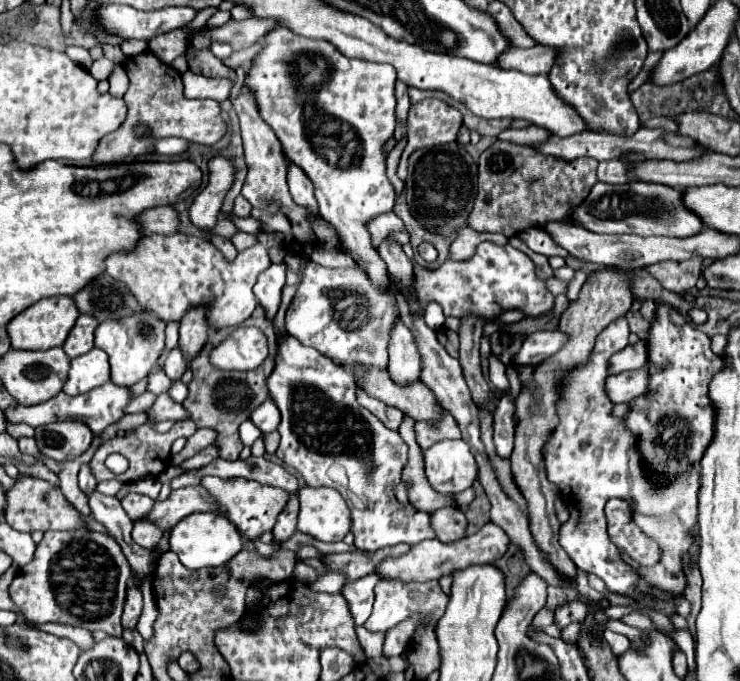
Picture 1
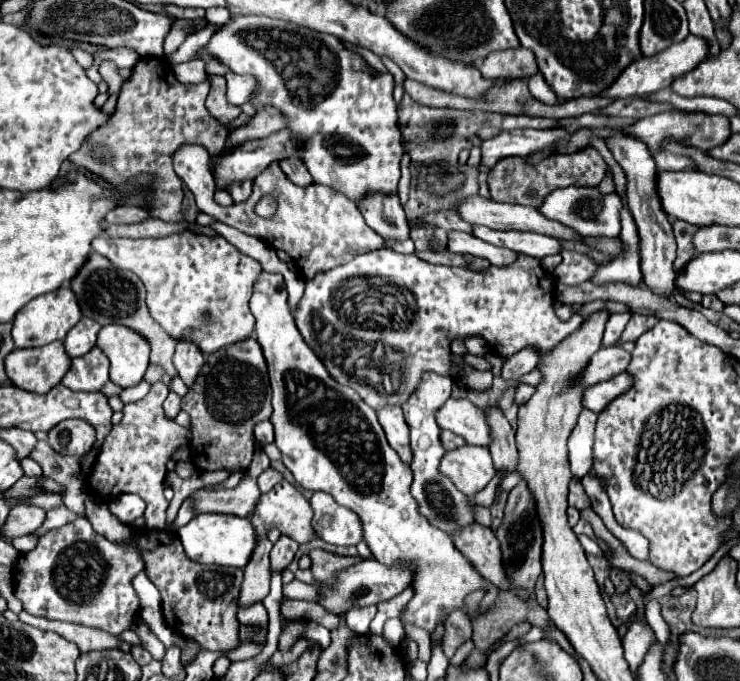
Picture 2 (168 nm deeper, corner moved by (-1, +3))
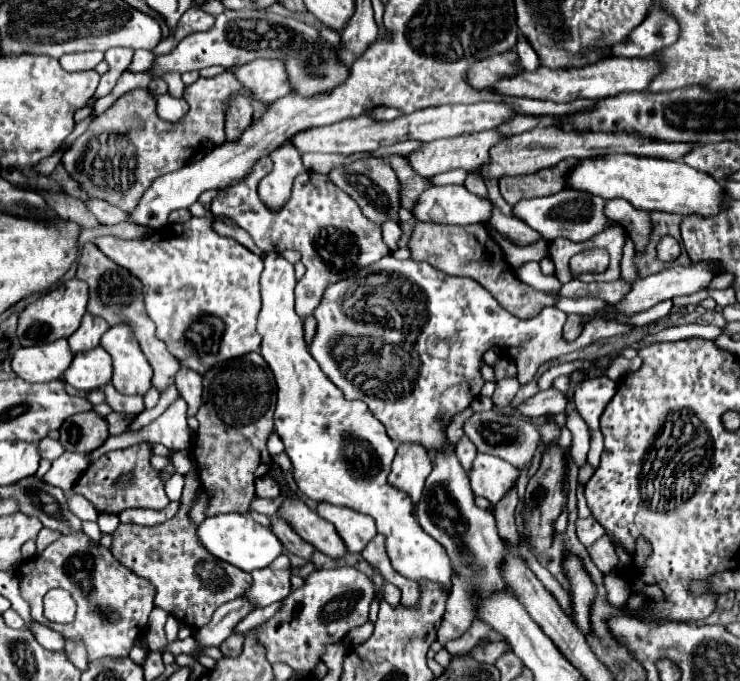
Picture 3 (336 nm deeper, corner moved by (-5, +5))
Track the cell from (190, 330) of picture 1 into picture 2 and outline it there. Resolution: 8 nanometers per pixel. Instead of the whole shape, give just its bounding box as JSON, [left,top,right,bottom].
[173,342,205,388]

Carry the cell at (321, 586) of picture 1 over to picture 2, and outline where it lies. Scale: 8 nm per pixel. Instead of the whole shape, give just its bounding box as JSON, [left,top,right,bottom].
[283,580,319,602]

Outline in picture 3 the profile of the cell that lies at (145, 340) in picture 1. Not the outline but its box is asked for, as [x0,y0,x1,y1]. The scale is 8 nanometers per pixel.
[101,324,153,396]

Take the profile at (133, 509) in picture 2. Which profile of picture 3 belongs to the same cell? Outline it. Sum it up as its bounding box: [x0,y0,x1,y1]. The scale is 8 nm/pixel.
[119,501,180,526]

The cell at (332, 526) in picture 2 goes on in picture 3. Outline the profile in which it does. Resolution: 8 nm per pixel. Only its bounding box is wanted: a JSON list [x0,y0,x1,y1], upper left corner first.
[317,502,375,552]

